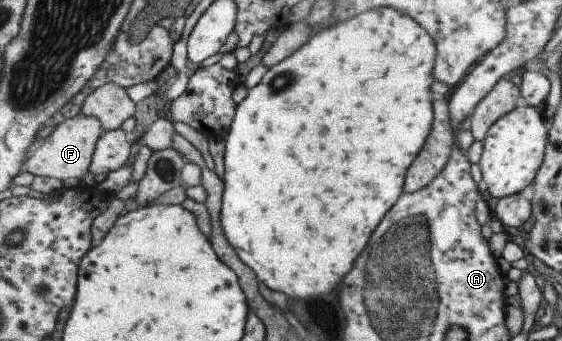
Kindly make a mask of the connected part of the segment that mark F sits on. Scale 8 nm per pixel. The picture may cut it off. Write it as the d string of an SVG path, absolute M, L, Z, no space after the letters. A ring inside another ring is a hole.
M81 114L76 118L65 120L65 122L54 128L54 131L45 139L45 142L26 161L24 172L30 172L35 177L43 176L43 178L56 178L59 180L77 178L81 182L82 178L90 172L97 143L100 142L104 132L101 120L95 118L95 116Z

